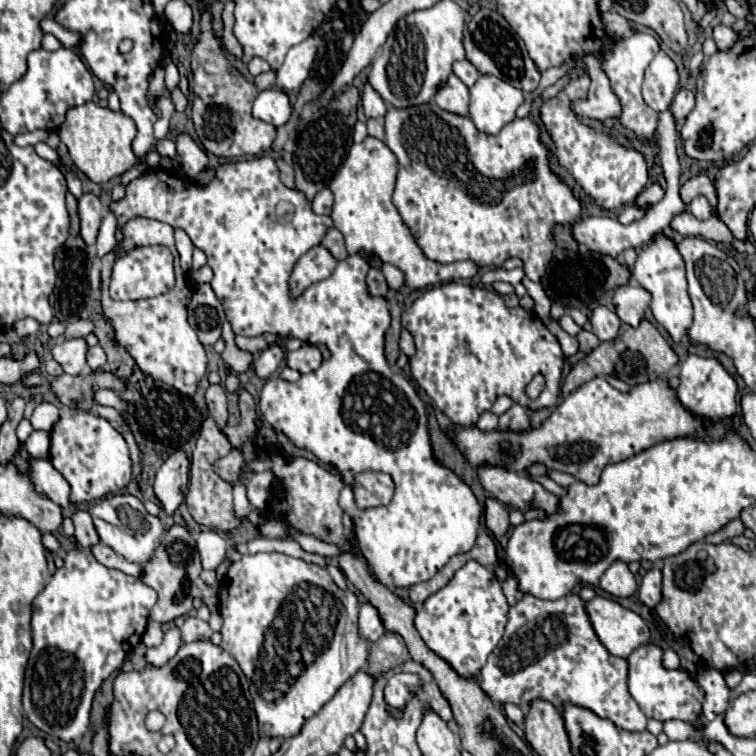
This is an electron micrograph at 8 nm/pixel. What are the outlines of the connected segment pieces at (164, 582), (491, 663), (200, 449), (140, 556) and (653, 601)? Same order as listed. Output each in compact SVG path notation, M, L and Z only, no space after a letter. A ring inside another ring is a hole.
M172 525L162 543L158 545L154 557L144 565L144 571L142 571L142 581L152 587L156 593L158 593L158 601L156 605L152 607L150 611L150 621L156 621L156 623L170 623L186 613L190 613L194 609L192 605L192 581L190 581L190 567L194 563L194 539L190 537L188 529L186 527L180 527L180 525Z
M574 593L556 601L524 595L520 603L512 605L506 633L476 679L480 689L500 705L514 703L530 709L532 701L542 699L558 711L564 711L566 705L584 707L626 731L646 729L648 719L628 691L628 663L610 655L596 639L588 615L584 615L584 601Z
M208 417L204 421L200 439L198 439L196 449L192 453L192 463L190 463L190 489L188 489L188 495L186 495L186 503L188 503L190 515L194 517L196 523L206 525L206 527L210 527L214 531L220 531L220 533L230 531L230 529L234 529L234 527L240 525L240 519L236 519L234 517L234 511L232 511L232 485L226 483L224 479L220 479L212 471L212 463L218 461L220 457L228 455L230 449L232 449L232 445L226 439L226 435L216 427L214 419Z
M122 493L122 495L112 495L112 497L102 497L100 503L96 503L92 509L92 519L94 519L94 527L98 531L98 537L104 545L112 547L118 555L122 555L128 561L134 563L144 563L152 557L154 549L156 549L156 541L158 537L164 533L160 519L152 517L146 513L144 505L140 499Z
M650 569L644 577L642 577L642 583L640 583L640 589L638 589L638 599L646 605L646 607L656 607L662 599L662 571L660 569Z

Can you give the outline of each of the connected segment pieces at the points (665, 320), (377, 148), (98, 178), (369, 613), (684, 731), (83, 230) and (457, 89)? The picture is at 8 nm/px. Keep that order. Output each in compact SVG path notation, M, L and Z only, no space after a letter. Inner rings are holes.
M656 233L654 239L644 249L638 251L638 259L632 269L632 277L652 295L650 309L652 309L656 321L670 333L670 337L674 341L680 341L692 323L692 301L688 295L688 285L686 285L684 259L678 253L678 247L672 241L672 237L668 237L664 233Z
M366 137L362 143L352 145L342 169L330 183L330 191L334 193L334 205L332 205L332 221L334 227L344 235L346 251L358 253L374 253L382 261L398 267L406 275L406 285L410 289L426 289L438 283L454 281L454 279L470 279L474 277L480 267L476 263L468 261L456 261L456 263L436 263L424 257L418 243L410 235L408 227L402 223L396 207L392 205L392 191L396 181L396 157L388 147L374 139Z
M88 101L68 111L68 119L64 121L64 127L60 127L58 137L68 147L74 165L82 173L86 173L90 181L108 183L140 163L140 159L132 149L132 141L136 133L138 133L136 125L124 113L114 113L106 107L98 107L96 103Z
M364 603L360 607L360 615L358 615L358 635L362 639L366 639L368 643L374 643L378 641L380 635L384 635L384 625L378 617L378 611L370 605L370 603Z
M666 721L664 723L664 733L668 735L670 741L682 741L682 739L696 739L700 737L700 733L684 721Z
M86 193L80 201L78 201L78 213L80 213L80 235L86 241L86 245L92 245L96 241L98 235L98 227L102 221L102 203L96 195Z
M450 75L446 85L436 93L434 103L454 115L462 115L468 117L468 103L470 103L470 93L468 87L464 87L464 83L460 83L460 79L456 79L456 75Z

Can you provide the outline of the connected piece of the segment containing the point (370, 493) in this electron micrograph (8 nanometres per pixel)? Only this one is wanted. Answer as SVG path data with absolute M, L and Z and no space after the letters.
M362 471L352 481L352 491L356 505L360 509L388 505L394 495L394 481L386 473L376 471Z

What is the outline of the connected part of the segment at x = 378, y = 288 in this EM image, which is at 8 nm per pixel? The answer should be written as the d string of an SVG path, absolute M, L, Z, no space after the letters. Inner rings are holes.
M370 269L366 283L368 283L368 289L370 289L372 295L384 297L384 295L388 293L388 285L386 285L386 279L384 279L384 275L380 273L380 269Z

